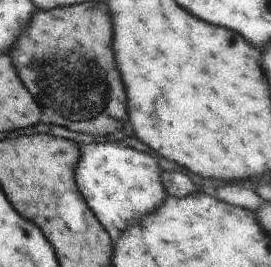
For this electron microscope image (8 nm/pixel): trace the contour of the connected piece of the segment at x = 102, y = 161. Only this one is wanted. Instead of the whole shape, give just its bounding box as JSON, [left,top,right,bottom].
[74,142,169,241]

